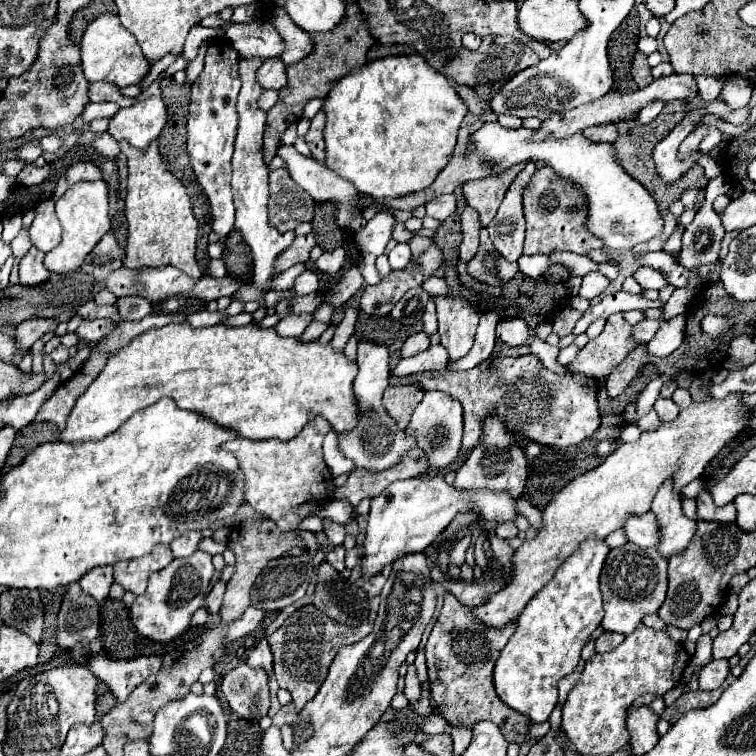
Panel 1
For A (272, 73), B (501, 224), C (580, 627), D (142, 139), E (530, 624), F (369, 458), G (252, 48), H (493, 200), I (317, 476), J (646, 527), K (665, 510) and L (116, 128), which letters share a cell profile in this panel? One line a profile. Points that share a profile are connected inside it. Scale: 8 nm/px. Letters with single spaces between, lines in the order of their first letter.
A
B
C E
D L
F
G
H
I
J
K

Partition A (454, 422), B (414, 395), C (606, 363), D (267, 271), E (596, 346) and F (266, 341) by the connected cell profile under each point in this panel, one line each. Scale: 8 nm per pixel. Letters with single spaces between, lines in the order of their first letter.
A
B
C E
D
F

